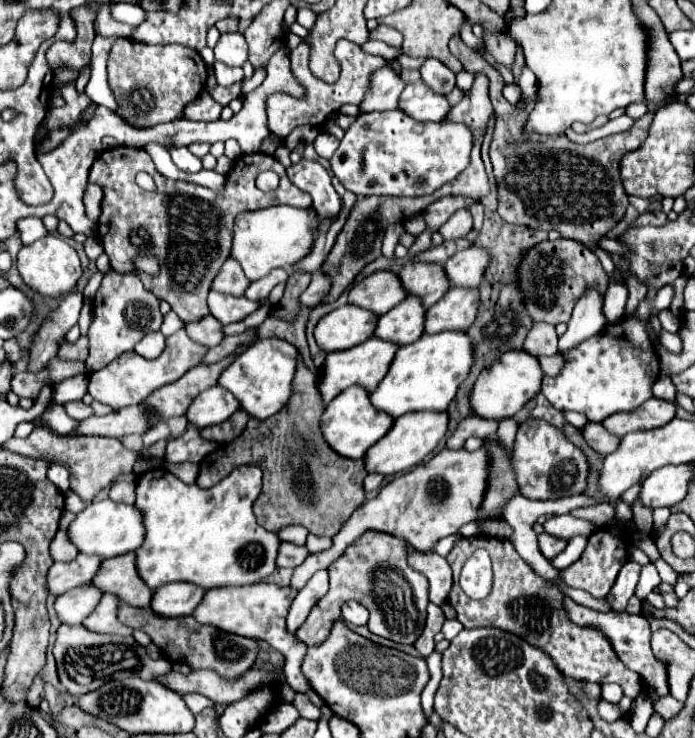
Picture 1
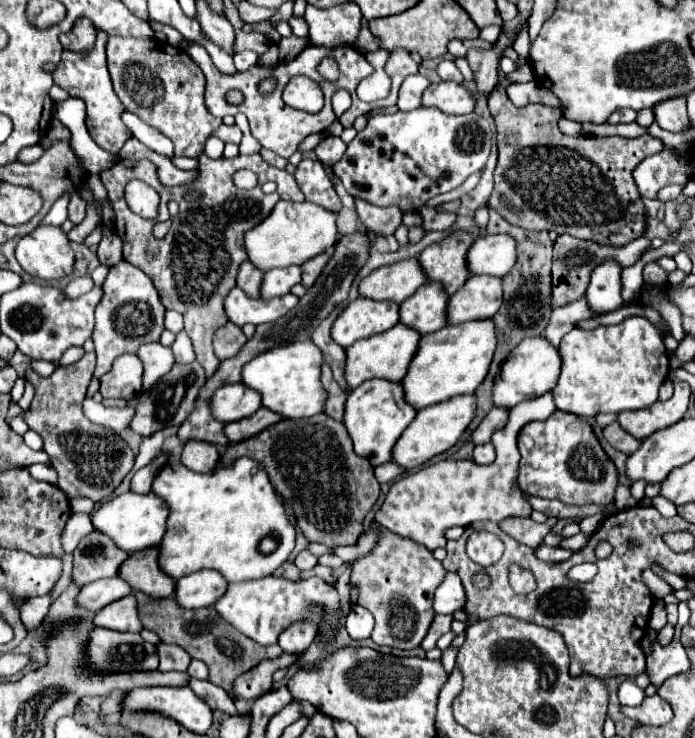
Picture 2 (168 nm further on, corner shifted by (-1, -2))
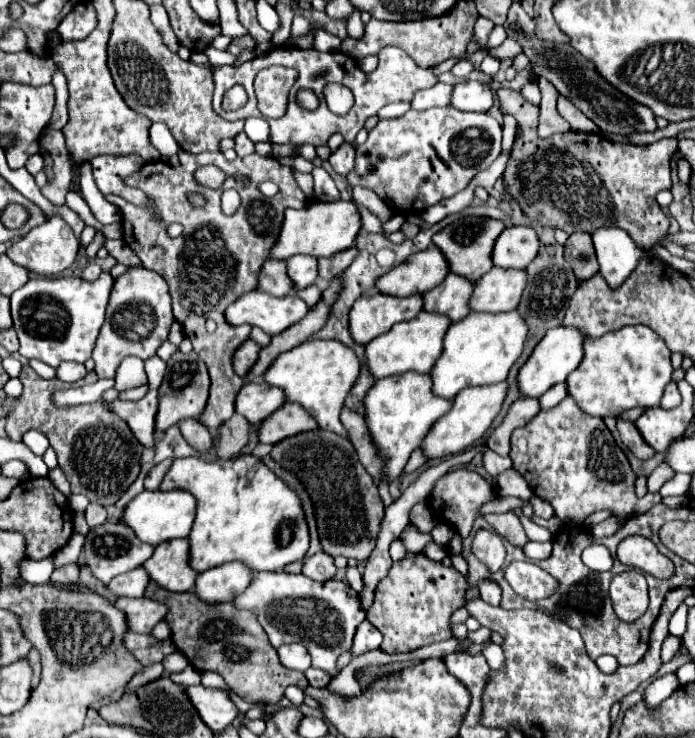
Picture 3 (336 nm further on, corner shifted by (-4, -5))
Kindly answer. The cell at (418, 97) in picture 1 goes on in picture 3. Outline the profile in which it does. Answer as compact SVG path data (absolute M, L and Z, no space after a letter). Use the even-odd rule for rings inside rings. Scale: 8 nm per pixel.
M466 80L454 86L450 106L468 112L488 112L494 104L494 94L486 82Z

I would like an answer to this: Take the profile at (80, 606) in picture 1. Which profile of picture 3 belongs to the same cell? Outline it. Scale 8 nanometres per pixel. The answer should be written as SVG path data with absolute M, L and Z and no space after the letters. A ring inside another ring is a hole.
M144 566L140 568L134 568L130 572L124 572L120 576L116 576L108 588L112 590L114 596L130 596L130 598L140 598L144 596L144 590L150 582L150 576L148 572L144 570Z

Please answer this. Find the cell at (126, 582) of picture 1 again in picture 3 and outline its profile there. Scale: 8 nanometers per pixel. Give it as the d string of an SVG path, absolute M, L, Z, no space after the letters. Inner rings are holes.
M188 538L158 544L152 558L144 564L150 578L172 592L188 592L198 572L188 564Z

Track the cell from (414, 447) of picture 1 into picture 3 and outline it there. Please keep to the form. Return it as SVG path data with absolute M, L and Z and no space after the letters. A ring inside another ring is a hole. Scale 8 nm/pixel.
M506 382L488 384L488 386L476 386L476 388L464 388L462 392L456 394L452 412L444 414L432 426L432 432L428 432L428 436L424 438L420 448L426 452L426 456L430 460L438 460L438 458L444 458L444 456L452 456L452 454L464 452L468 446L472 446L476 440L480 440L484 436L484 432L492 426L492 422L496 420L496 416L502 410L506 392L508 392L508 384Z

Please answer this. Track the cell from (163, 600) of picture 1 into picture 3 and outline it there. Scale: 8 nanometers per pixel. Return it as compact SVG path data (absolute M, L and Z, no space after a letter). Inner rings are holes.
M232 560L232 564L222 564L220 568L200 572L194 594L208 604L232 602L248 588L248 584L252 582L252 574L254 572L248 572L244 564Z

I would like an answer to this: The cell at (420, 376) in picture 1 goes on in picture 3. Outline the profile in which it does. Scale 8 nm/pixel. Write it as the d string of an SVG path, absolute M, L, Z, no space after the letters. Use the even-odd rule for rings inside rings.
M470 312L464 320L450 324L444 338L444 352L432 368L434 394L454 398L466 386L486 386L506 380L512 364L520 358L528 338L528 324L520 312Z

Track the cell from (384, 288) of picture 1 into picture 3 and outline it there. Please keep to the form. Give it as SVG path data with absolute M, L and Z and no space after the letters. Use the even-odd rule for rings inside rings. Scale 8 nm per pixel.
M432 244L430 248L412 254L406 262L398 264L382 278L378 278L376 288L390 296L410 296L410 294L424 294L438 286L448 276L448 260L436 250Z

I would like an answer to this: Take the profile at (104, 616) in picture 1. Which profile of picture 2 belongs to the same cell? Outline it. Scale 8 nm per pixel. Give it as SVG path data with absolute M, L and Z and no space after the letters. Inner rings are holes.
M135 595L121 597L109 605L105 605L95 617L93 623L97 627L113 629L113 631L129 631L129 633L139 633L143 629L137 609L135 609Z

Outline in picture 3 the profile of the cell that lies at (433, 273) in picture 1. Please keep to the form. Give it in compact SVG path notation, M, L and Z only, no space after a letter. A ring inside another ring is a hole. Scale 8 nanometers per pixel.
M464 216L460 220L448 224L440 232L436 232L432 240L444 252L446 260L450 262L450 272L466 276L468 280L474 282L494 266L492 264L492 248L504 228L506 228L506 224L502 220L484 218L484 216Z

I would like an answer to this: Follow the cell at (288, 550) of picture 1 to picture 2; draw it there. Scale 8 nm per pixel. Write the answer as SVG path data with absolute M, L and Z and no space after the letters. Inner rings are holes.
M301 551L301 553L295 557L293 563L295 563L299 569L313 569L313 567L317 565L317 557L311 555L309 551Z

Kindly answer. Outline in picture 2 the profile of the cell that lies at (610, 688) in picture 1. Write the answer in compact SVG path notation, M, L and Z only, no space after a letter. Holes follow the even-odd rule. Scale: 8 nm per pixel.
M625 679L625 681L619 685L617 697L619 697L619 703L621 703L621 705L637 707L637 705L641 705L641 701L645 699L645 693L643 693L643 689L639 689L639 687L635 685L635 681Z

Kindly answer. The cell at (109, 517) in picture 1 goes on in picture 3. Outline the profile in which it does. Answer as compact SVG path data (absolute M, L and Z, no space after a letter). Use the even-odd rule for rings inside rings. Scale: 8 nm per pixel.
M144 490L126 506L124 524L130 526L142 542L158 546L164 540L186 538L188 532L192 530L194 516L196 516L196 498L190 492L182 492L182 490L168 490L168 492L154 490L154 492L150 492L150 490Z

